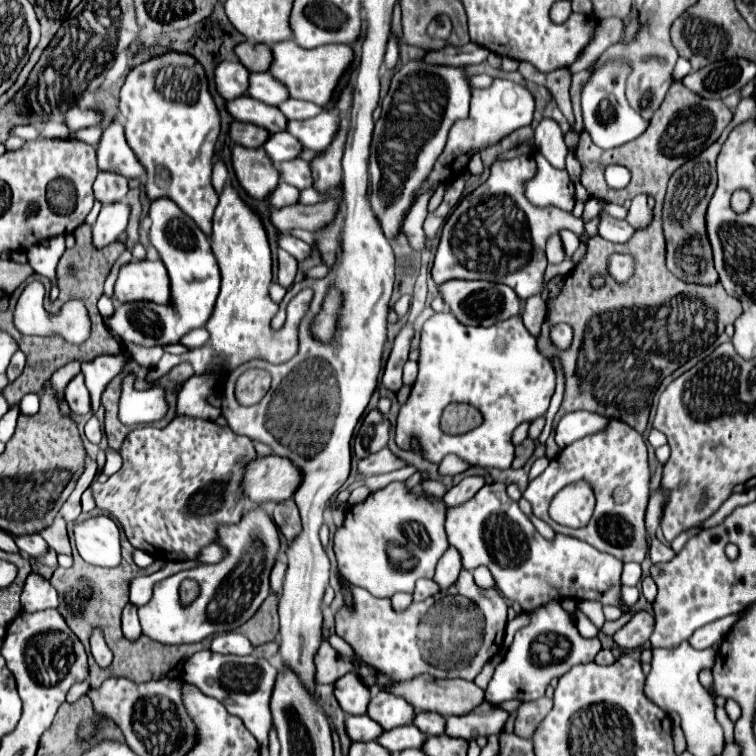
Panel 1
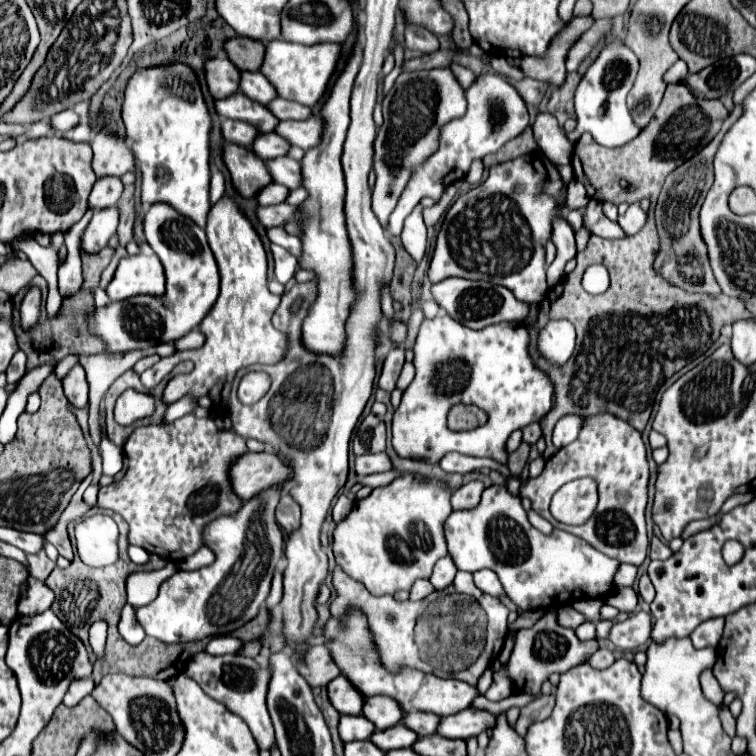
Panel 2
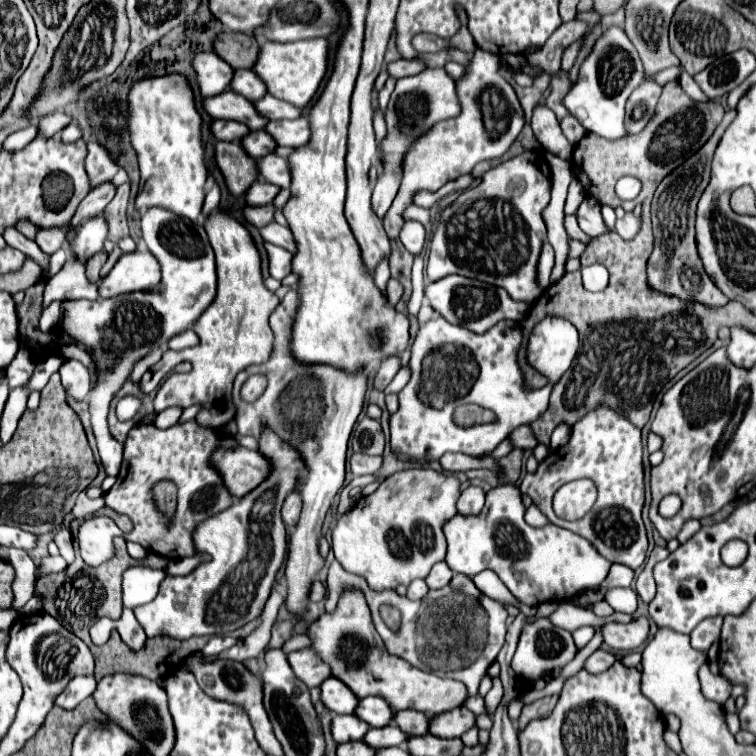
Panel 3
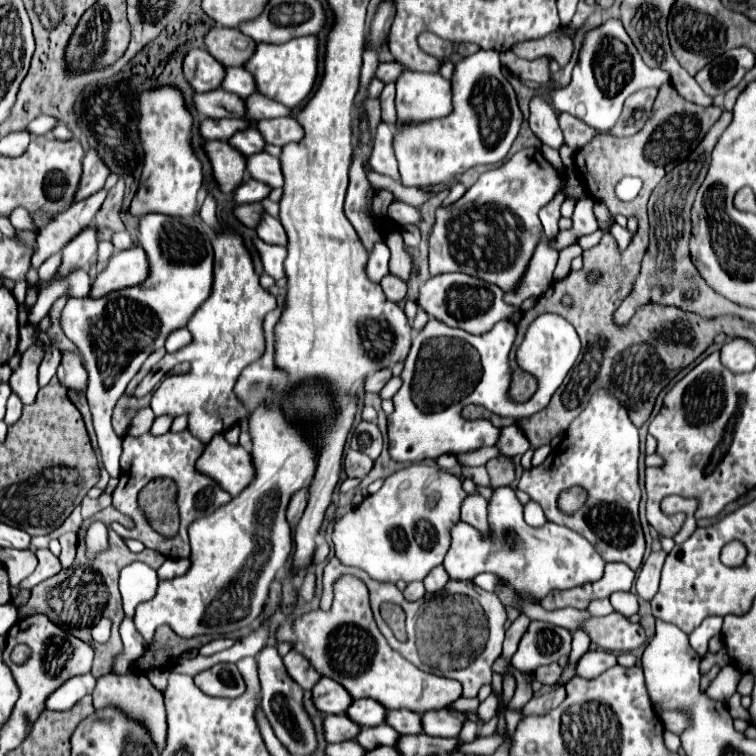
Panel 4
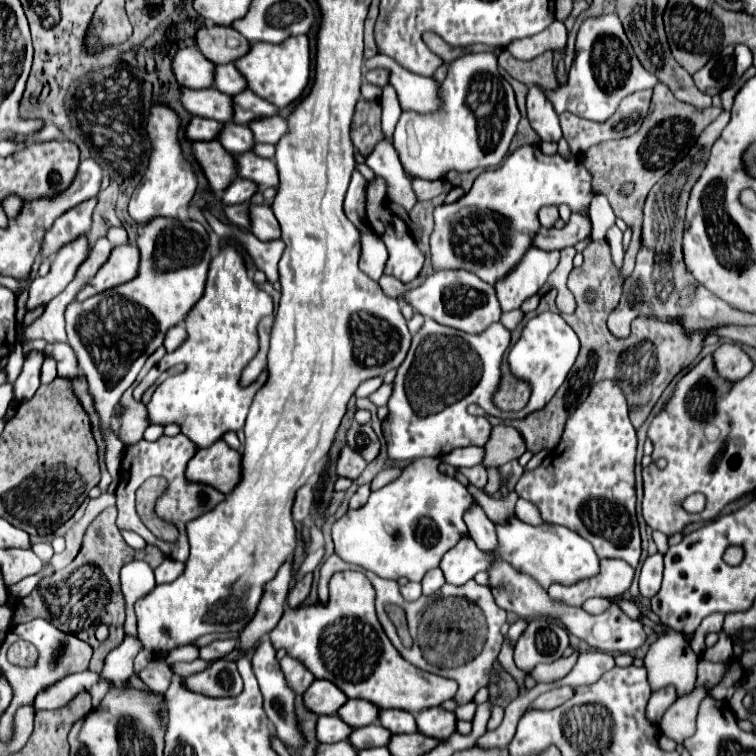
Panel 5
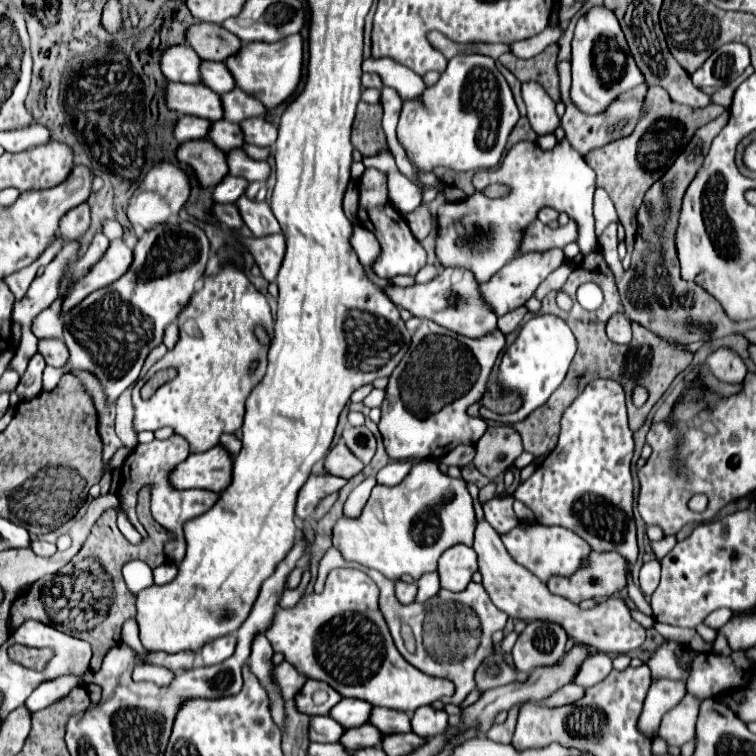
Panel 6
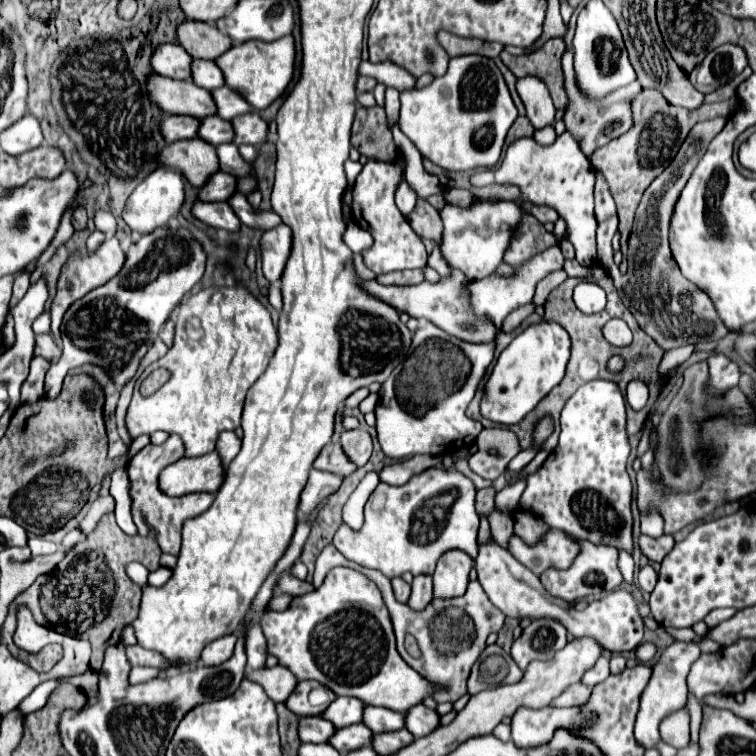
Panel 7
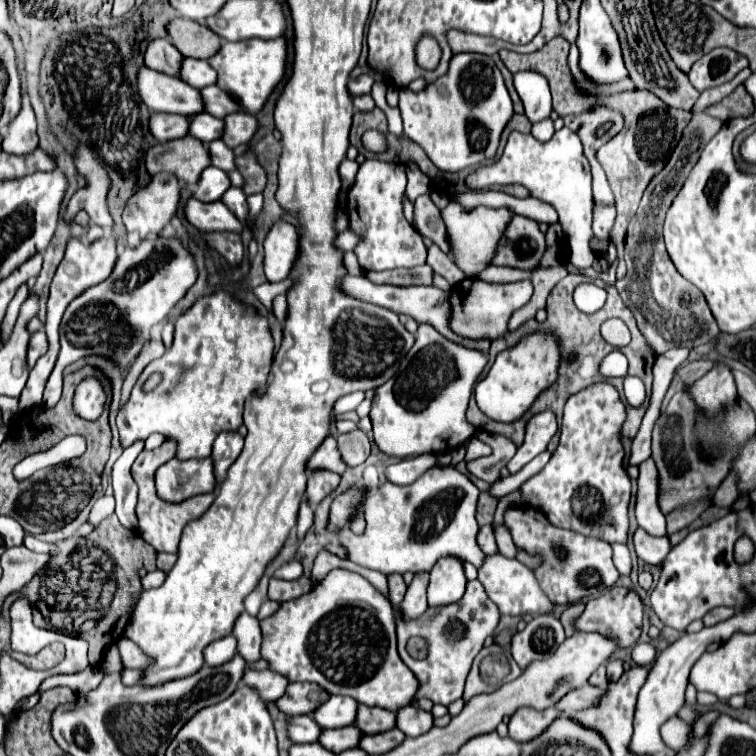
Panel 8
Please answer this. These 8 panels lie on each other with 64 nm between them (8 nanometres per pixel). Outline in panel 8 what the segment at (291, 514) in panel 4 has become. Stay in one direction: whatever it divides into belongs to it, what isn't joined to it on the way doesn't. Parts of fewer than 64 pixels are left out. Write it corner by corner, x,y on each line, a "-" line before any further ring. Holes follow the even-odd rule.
312,470
306,488
306,500
310,506
320,504
330,492
334,492
340,484
340,476
328,470

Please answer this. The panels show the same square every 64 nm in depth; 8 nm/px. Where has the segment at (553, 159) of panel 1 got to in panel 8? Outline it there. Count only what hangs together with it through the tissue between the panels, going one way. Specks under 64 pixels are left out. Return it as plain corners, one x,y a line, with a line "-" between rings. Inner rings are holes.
518,72
514,74
514,86
532,124
550,118
552,98
544,76
540,76
538,72

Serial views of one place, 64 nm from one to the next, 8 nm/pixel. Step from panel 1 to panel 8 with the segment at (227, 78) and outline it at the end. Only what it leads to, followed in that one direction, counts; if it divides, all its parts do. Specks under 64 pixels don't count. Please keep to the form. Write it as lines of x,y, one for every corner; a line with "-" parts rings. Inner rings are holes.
158,38
154,42
148,44
144,62
148,68
168,74
168,76
180,76
180,64
182,64
184,56
178,52
178,48
166,40
166,38

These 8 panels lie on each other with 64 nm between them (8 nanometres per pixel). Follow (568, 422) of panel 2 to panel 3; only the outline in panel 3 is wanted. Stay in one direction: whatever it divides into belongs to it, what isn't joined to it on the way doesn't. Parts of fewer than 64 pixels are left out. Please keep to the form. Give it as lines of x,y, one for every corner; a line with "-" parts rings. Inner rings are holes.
558,424
558,428
552,432
552,442
550,442
550,446
556,450
556,448
560,448
562,444
566,444
568,442
568,438
572,436
572,424

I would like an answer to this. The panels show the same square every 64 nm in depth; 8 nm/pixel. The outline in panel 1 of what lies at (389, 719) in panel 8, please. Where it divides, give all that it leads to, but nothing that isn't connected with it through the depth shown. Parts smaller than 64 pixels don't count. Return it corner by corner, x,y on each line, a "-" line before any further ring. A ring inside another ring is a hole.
418,712
414,724
428,736
440,736
446,728
446,718
438,716
438,712

